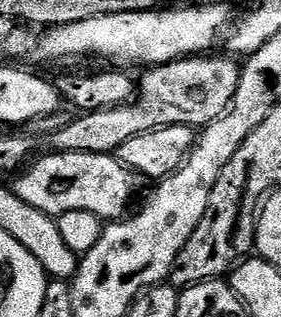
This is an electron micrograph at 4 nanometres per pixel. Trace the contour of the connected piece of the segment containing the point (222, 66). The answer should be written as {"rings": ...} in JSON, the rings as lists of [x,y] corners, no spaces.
{"rings":[[[182,56],[162,66],[151,66],[139,78],[135,97],[123,106],[106,110],[90,110],[70,117],[63,128],[48,134],[48,149],[58,154],[67,152],[95,152],[113,154],[140,134],[157,130],[161,126],[192,126],[204,128],[223,116],[227,104],[239,88],[242,63],[236,57]]]}

